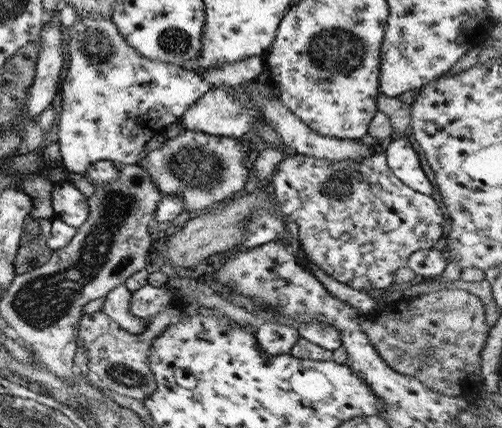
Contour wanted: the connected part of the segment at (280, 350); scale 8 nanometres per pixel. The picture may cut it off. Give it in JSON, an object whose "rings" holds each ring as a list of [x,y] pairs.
{"rings":[[[276,322],[260,324],[253,333],[259,349],[269,356],[288,353],[300,336],[299,329]]]}

